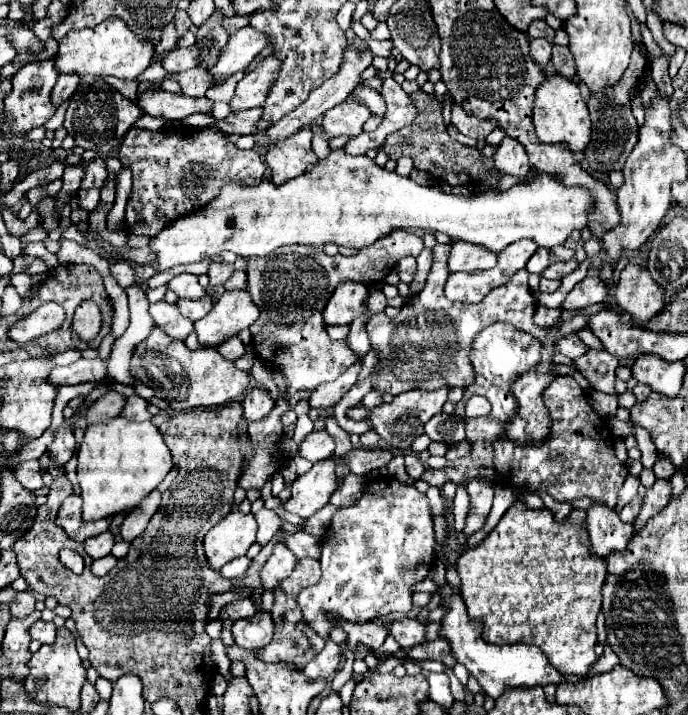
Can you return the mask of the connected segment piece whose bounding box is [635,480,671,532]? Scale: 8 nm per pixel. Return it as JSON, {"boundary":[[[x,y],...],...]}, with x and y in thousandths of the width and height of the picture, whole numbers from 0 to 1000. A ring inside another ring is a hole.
{"boundary":[[[955,671],[946,683],[940,683],[935,697],[935,710],[923,727],[923,744],[935,738],[935,733],[943,727],[943,722],[952,722],[975,697],[975,674],[972,671]]]}

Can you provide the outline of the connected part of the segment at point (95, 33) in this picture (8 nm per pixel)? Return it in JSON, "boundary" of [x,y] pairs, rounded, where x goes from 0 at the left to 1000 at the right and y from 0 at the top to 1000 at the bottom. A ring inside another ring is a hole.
{"boundary":[[[161,25],[150,28],[138,39],[121,39],[103,45],[103,59],[94,56],[86,62],[86,73],[80,78],[80,92],[86,101],[115,101],[126,115],[147,106],[170,106],[182,112],[196,112],[205,101],[214,98],[219,81],[225,78],[225,67],[219,59],[208,59],[179,28]]]}

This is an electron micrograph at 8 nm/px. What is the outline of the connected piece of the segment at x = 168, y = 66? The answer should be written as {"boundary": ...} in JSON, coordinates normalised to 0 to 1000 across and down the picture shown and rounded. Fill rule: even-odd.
{"boundary":[[[281,63],[275,67],[254,67],[240,84],[237,84],[237,95],[249,103],[249,101],[263,101],[263,98],[275,98],[286,92],[286,81],[289,70]]]}

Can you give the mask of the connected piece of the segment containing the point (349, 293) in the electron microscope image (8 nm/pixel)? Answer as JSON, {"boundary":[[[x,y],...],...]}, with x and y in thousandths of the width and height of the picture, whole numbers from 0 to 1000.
{"boundary":[[[499,392],[481,411],[475,431],[469,434],[472,453],[510,453],[533,428],[533,400]]]}

